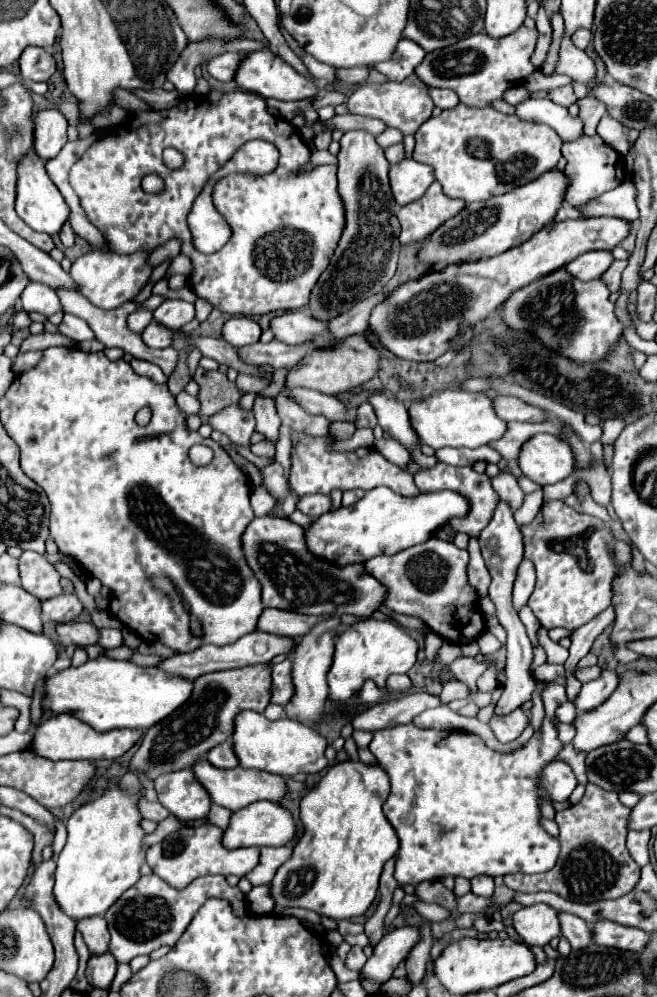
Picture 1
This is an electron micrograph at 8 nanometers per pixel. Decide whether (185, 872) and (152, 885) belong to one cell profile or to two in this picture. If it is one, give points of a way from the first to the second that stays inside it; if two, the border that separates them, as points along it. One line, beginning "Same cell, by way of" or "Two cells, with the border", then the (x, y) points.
Two cells, with the border (153, 873), (178, 890), (183, 890), (196, 878), (201, 878), (202, 876), (220, 875), (226, 877)

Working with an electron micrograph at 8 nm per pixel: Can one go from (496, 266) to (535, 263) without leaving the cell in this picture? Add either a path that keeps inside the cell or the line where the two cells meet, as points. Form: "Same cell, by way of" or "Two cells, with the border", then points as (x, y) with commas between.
Same cell, by way of (523, 263)

